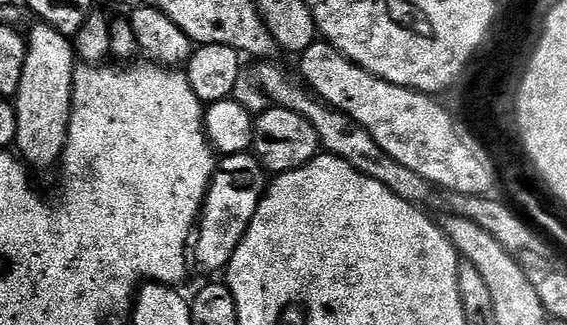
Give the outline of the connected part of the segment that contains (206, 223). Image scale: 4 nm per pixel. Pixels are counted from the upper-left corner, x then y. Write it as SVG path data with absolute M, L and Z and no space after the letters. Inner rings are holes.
M249 151L223 156L217 161L192 240L193 263L195 260L206 272L221 273L225 269L232 254L236 254L236 246L240 246L267 187L267 173L259 164L258 157Z

